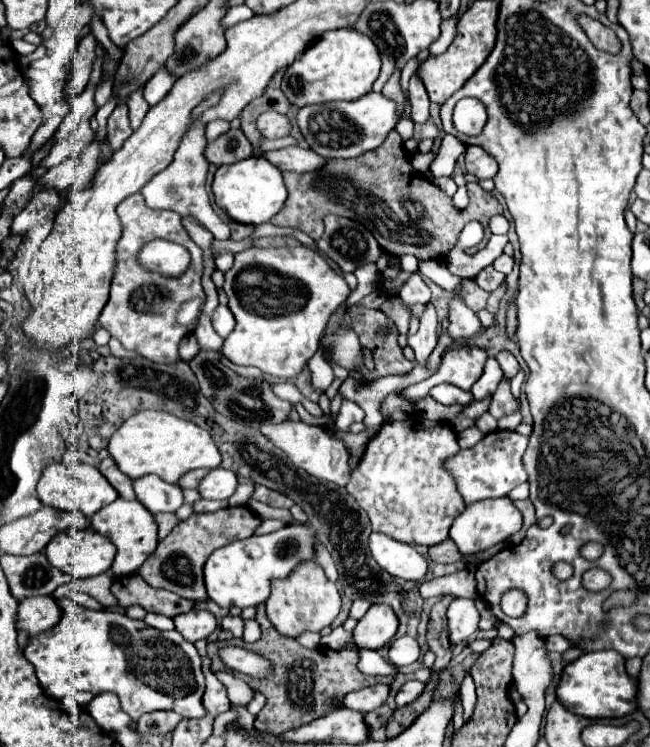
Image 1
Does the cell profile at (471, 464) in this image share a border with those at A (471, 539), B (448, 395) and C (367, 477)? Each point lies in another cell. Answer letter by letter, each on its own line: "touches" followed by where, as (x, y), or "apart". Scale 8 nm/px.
A: touches (487, 498)
B: apart
C: touches (453, 477)

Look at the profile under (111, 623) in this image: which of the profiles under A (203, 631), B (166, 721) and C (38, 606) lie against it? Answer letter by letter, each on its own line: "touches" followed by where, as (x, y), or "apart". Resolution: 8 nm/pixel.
A: touches (183, 636)
B: touches (161, 710)
C: touches (54, 625)

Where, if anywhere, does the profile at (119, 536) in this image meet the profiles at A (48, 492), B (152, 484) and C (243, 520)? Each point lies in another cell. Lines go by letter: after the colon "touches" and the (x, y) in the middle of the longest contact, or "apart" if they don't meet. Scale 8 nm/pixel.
A: touches (104, 506)
B: touches (144, 506)
C: touches (148, 557)

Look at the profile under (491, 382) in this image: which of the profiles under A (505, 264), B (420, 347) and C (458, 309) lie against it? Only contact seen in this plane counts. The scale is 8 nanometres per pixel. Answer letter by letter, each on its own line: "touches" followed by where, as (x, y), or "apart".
A: apart
B: apart
C: apart

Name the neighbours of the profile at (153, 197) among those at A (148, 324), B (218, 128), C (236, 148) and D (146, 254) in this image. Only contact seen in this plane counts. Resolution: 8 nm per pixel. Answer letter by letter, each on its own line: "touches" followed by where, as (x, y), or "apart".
A: touches (158, 209)
B: touches (204, 134)
C: touches (204, 155)
D: apart

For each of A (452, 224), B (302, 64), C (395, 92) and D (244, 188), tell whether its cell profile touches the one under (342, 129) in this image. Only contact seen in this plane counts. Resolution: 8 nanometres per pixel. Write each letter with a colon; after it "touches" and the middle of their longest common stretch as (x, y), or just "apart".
A: touches (364, 153)
B: touches (333, 100)
C: touches (393, 101)
D: apart

